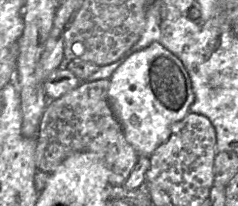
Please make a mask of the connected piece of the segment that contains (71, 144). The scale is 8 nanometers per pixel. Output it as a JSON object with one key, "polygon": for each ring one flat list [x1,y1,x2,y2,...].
{"polygon":[[109,79,97,81,81,81,80,85,60,97,49,101,42,116,39,134,36,139,35,164,38,171,52,173,69,156,78,152,96,154,108,170,108,182,111,185,123,185,135,167,139,155,127,142,123,128,116,118,108,99]]}

